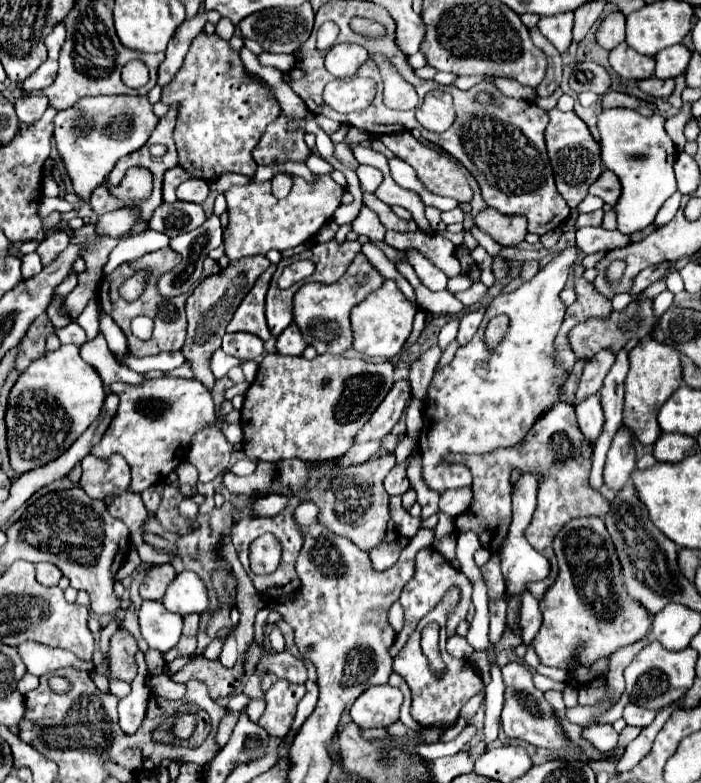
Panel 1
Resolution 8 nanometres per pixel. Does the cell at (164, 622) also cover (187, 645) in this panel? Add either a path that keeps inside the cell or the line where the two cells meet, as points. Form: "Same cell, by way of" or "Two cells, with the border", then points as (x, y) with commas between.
Two cells, with the border (162, 654), (170, 651), (170, 649), (172, 649), (172, 647), (174, 647), (174, 645), (178, 643), (180, 637), (183, 636)

